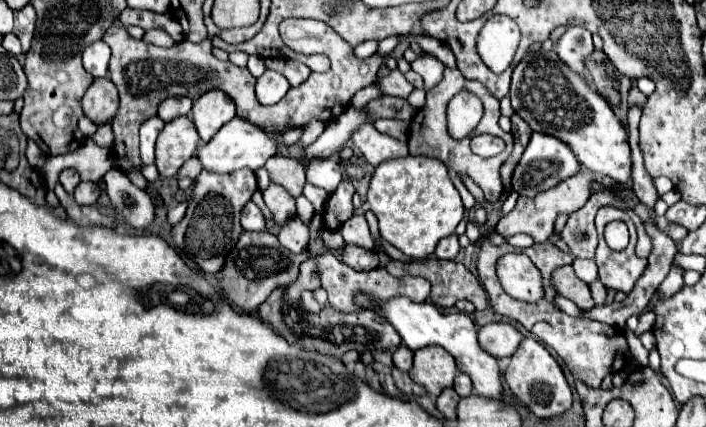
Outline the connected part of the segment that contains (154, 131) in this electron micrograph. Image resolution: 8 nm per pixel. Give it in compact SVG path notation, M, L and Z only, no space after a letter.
M151 117L141 125L141 159L145 165L155 163L155 141L163 125L161 117Z

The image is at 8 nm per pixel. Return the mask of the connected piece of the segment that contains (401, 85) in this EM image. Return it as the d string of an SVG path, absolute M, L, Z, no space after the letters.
M397 69L391 71L391 73L385 75L385 77L379 77L377 81L379 81L381 91L383 91L385 95L403 95L403 97L409 97L411 91L415 89Z

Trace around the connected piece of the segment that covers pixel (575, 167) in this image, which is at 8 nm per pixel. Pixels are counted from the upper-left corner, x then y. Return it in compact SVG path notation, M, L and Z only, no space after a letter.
M533 133L533 139L529 141L519 165L515 167L515 173L513 173L513 191L517 191L519 195L527 195L527 197L535 197L537 193L549 189L549 187L555 187L559 185L561 181L577 175L581 171L581 163L579 159L575 157L575 153L571 151L571 147L553 137L553 135L545 135L545 133Z

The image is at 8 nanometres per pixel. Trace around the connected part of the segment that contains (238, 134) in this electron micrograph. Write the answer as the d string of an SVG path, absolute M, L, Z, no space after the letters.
M235 117L227 125L223 125L223 129L219 129L219 133L209 143L197 149L197 159L201 161L203 169L211 173L231 173L243 167L249 167L255 171L263 167L265 161L275 155L275 151L277 151L277 141L273 141L263 131L259 131L257 125L251 125L241 117Z

